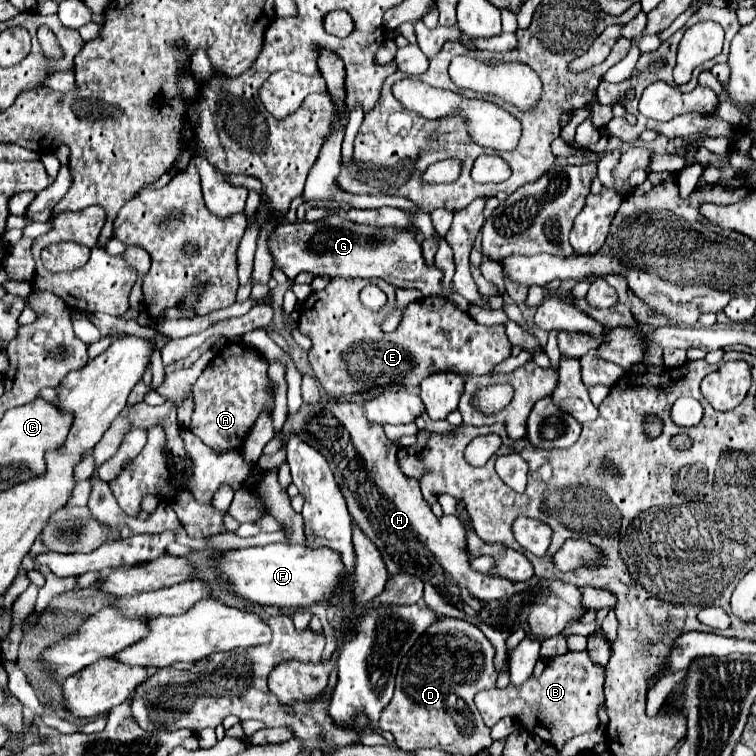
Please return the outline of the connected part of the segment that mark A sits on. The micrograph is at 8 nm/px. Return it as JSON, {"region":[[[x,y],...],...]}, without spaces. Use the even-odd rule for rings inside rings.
{"region":[[[228,344],[222,348],[192,386],[194,414],[188,428],[214,450],[240,448],[258,412],[268,402],[268,396],[264,394],[266,370],[268,364],[264,362],[264,356],[256,354],[256,350],[244,344]]]}

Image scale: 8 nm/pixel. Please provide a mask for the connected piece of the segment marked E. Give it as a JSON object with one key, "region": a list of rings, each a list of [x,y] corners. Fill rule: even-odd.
{"region":[[[332,278],[324,290],[308,296],[298,318],[298,328],[312,340],[308,358],[314,378],[334,400],[346,400],[352,394],[364,394],[378,386],[418,386],[420,380],[432,372],[480,376],[492,372],[496,364],[510,356],[510,340],[504,324],[482,326],[446,296],[428,296],[410,302],[402,312],[398,328],[386,334],[382,322],[394,310],[396,288],[386,280]],[[370,282],[378,284],[388,296],[388,304],[382,312],[364,308],[358,298],[360,290]]]}

